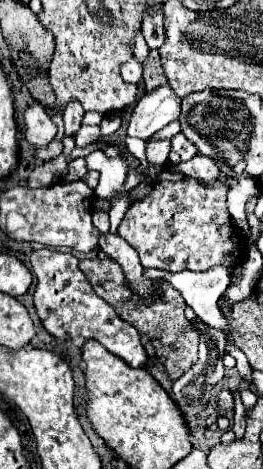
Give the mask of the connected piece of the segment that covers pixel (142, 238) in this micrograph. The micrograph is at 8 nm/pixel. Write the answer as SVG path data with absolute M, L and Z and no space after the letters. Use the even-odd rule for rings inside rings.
M195 155L191 161L187 163L179 163L173 169L181 171L187 175L185 181L179 183L171 183L171 181L159 181L153 185L153 191L143 199L137 201L129 207L129 211L125 213L123 221L119 223L119 235L139 253L141 265L145 269L163 269L163 271L207 271L209 267L221 265L225 263L227 267L231 267L231 279L237 279L237 275L241 273L241 257L245 255L245 239L239 237L233 231L233 223L231 223L231 215L227 211L227 185L223 185L221 181L217 181L219 175L219 167L213 163L213 159L205 157L205 155ZM199 179L205 179L211 183L211 187L203 187L199 183Z

